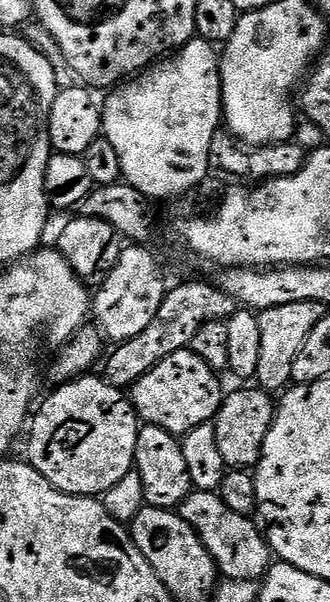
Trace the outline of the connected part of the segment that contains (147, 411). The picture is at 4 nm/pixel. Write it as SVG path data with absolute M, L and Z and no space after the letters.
M192 350L179 351L166 357L150 373L143 375L130 388L136 414L147 426L166 429L170 434L183 437L198 425L211 423L224 402L225 388L220 388L221 376L195 355Z

